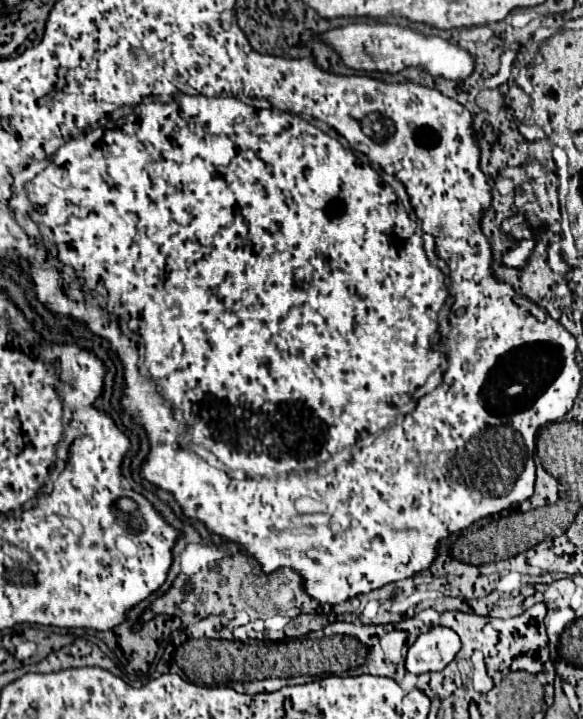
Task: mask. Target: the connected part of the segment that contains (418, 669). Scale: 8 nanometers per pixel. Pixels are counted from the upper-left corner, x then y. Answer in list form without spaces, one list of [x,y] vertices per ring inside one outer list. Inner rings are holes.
[[[434,627],[420,635],[408,649],[406,669],[408,673],[422,675],[430,671],[442,671],[454,655],[460,651],[460,639],[452,629]]]

